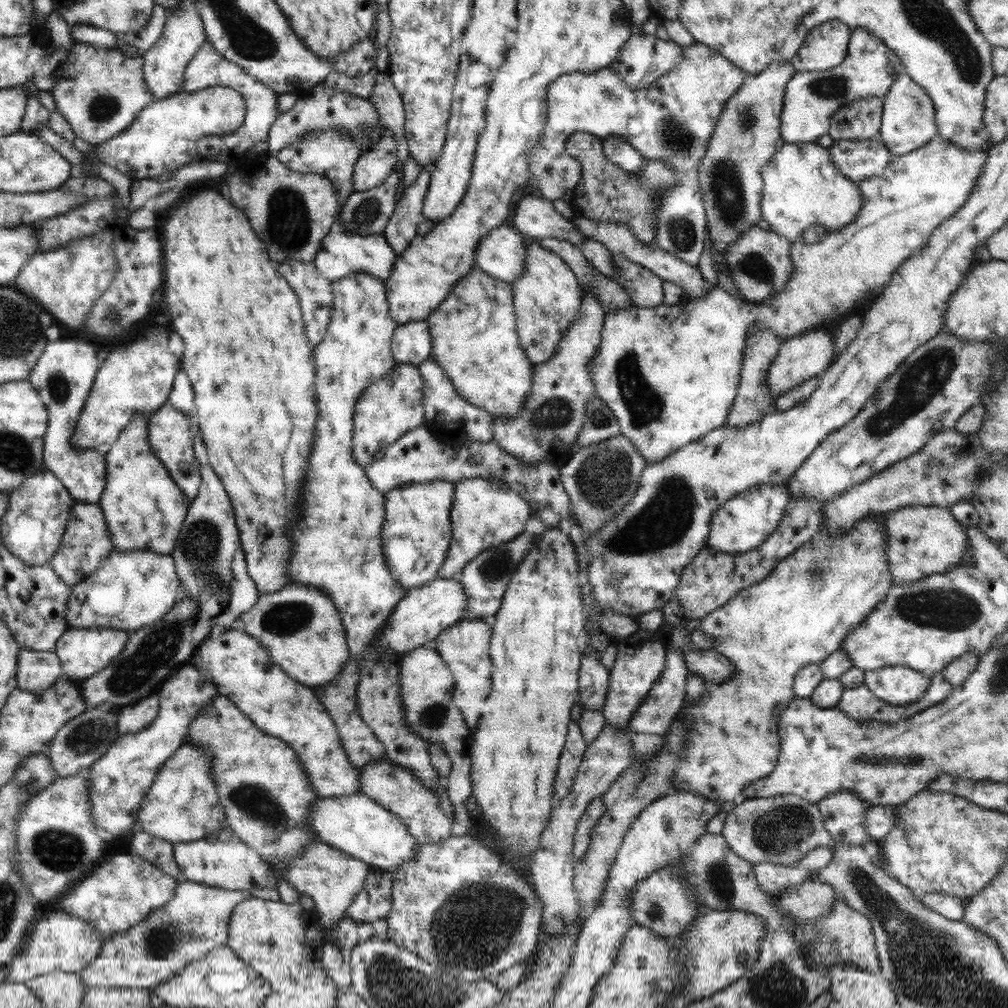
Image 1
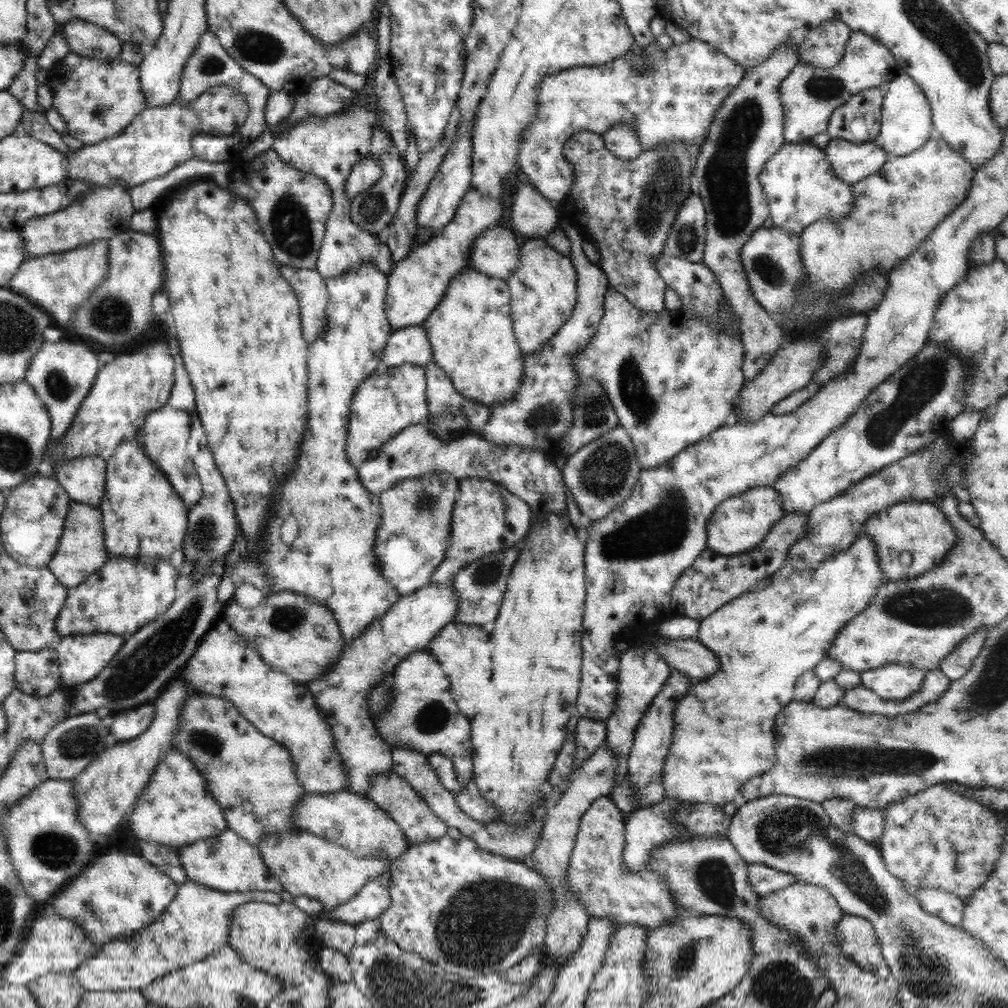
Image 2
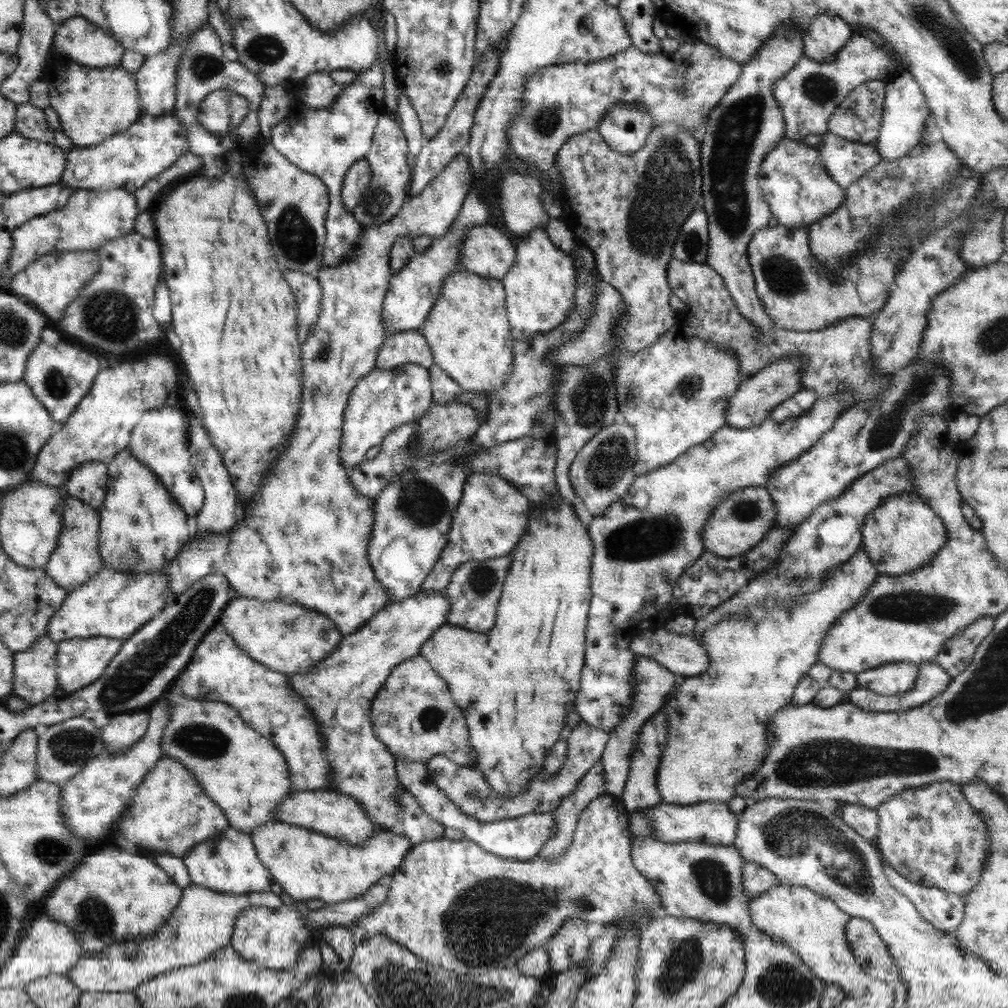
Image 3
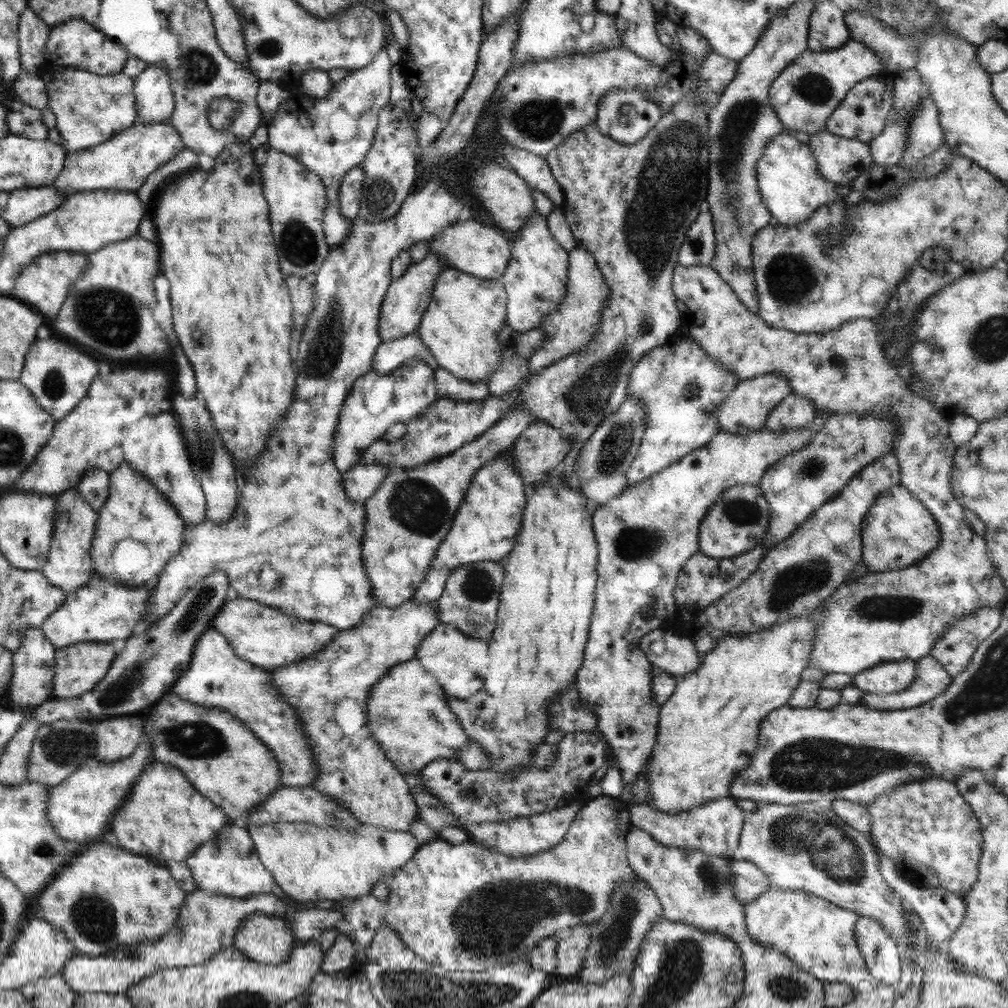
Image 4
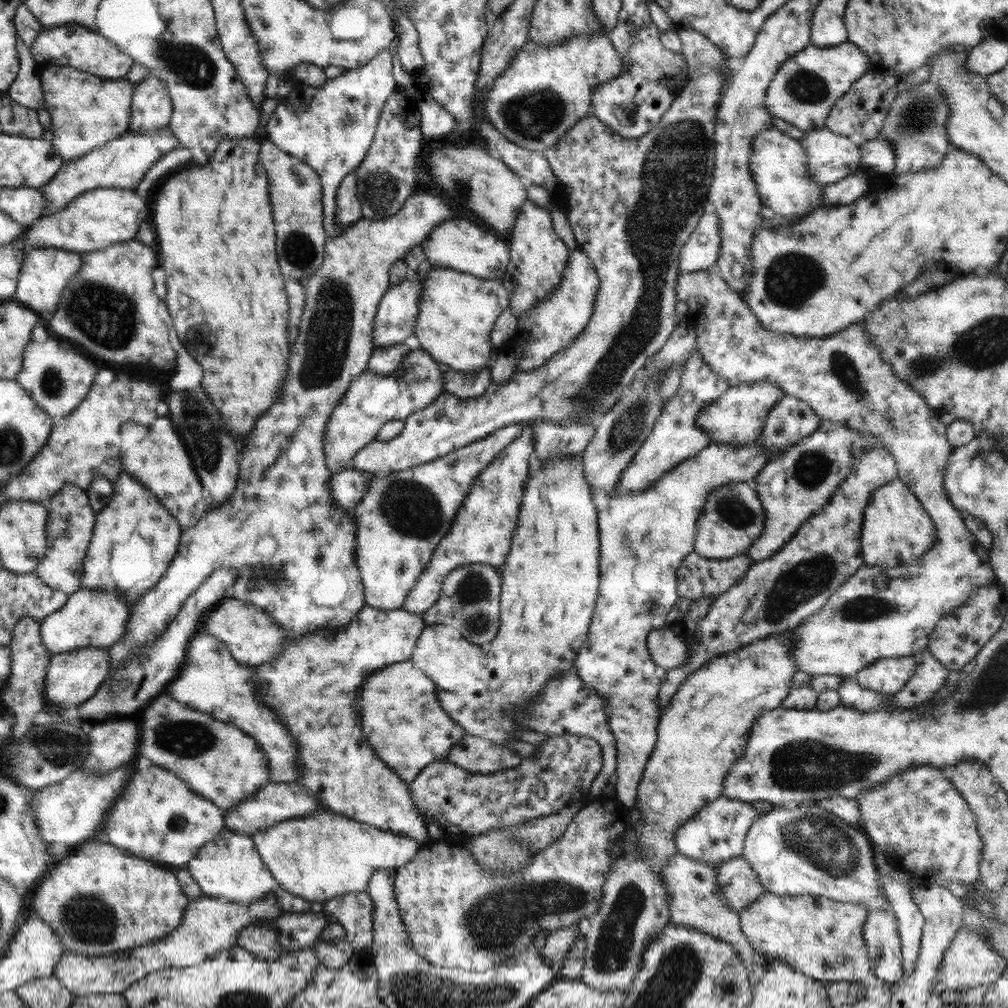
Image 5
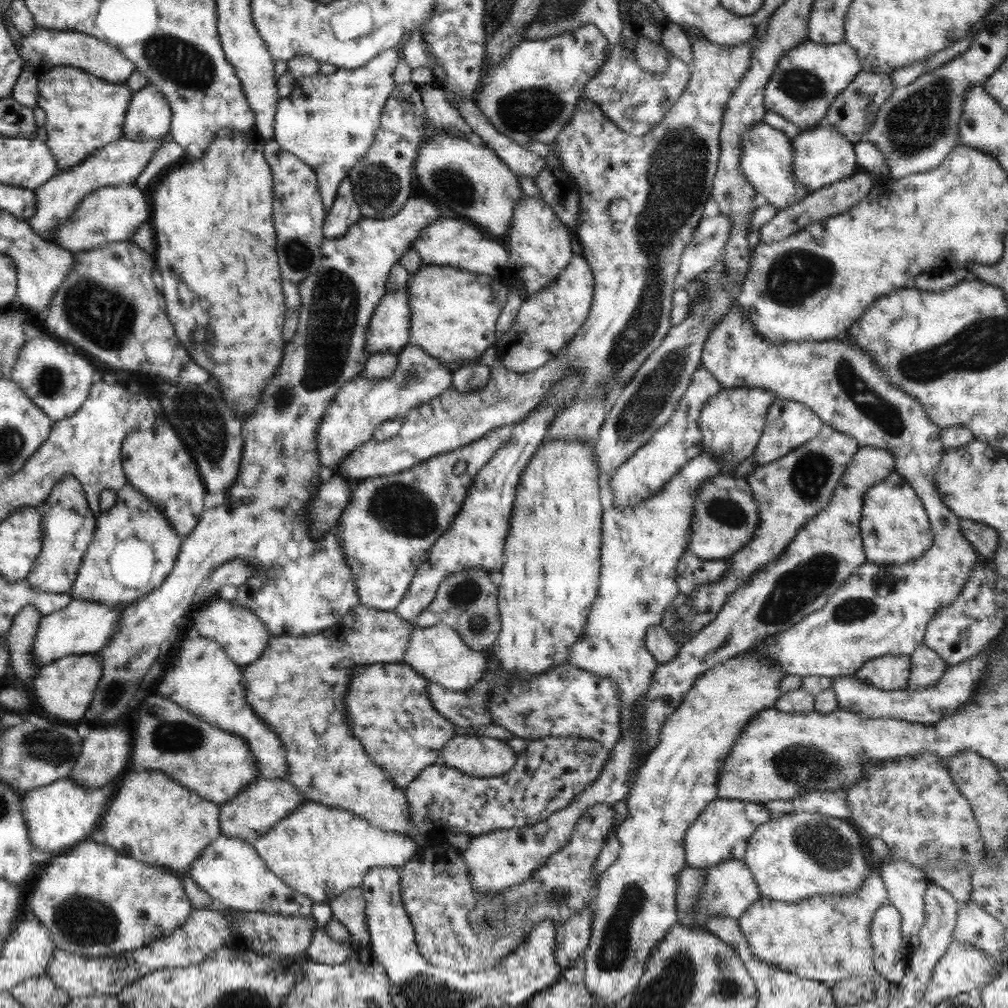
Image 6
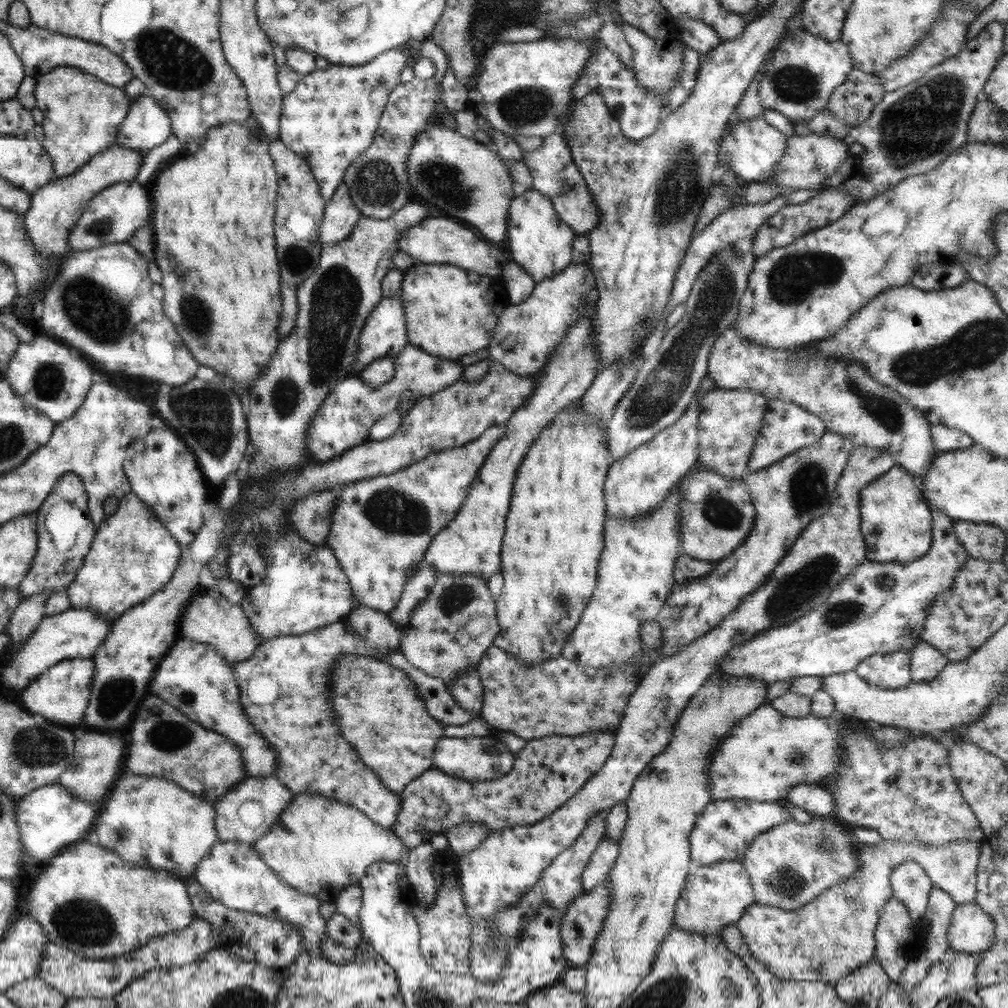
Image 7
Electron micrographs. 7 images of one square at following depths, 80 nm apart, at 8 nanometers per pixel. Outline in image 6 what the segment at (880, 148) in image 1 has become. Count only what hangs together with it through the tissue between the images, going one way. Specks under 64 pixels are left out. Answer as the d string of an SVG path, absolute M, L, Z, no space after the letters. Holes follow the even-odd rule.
M824 124L815 126L813 129L801 131L797 136L790 139L794 148L792 158L792 175L801 183L807 191L814 191L835 181L840 181L851 175L855 170L855 157L852 145L837 131L826 127Z

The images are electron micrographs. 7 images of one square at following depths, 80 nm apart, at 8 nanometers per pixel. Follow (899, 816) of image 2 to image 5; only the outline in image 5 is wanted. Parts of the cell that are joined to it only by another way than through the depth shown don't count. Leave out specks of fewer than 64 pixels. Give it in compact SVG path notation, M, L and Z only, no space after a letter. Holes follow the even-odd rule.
M922 764L915 768L906 768L892 774L881 785L875 785L855 797L859 826L868 841L878 849L885 860L892 866L908 872L909 877L919 886L941 885L948 882L962 882L971 887L978 876L978 864L981 861L982 845L978 835L973 814L969 811L965 800L951 785L947 773L930 764Z

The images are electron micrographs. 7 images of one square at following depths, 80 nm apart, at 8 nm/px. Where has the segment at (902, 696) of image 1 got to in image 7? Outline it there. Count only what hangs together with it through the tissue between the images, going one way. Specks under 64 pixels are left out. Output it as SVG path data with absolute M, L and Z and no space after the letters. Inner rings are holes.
M907 650L872 654L857 663L854 671L867 684L895 690L907 686L910 679L910 656Z

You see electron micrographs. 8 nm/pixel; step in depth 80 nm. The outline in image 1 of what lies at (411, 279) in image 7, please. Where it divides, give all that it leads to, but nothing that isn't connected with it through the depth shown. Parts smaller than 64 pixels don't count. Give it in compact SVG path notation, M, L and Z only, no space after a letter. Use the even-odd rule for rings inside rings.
M476 266L462 276L446 298L431 312L424 321L431 340L430 355L435 364L443 370L451 381L455 392L475 408L482 408L492 418L498 416L515 416L524 405L530 391L531 364L523 349L517 342L515 334L515 318L511 302L510 283L489 276Z

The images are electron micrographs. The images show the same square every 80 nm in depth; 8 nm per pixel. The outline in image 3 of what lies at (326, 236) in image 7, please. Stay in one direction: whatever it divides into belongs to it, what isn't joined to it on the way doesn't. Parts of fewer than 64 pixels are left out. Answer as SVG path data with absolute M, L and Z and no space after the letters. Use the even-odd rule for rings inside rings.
M363 158L351 163L342 180L340 197L346 211L350 213L360 203L363 191L369 184L371 171L369 163Z

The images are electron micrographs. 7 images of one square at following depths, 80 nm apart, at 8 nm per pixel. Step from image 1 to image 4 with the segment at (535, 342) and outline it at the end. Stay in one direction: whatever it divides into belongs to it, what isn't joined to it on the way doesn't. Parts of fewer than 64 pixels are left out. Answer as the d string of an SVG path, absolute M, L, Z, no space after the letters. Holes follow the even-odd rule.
M536 211L518 230L517 239L510 244L511 262L499 278L506 294L505 322L513 334L539 327L547 313L555 311L566 293L568 251L557 244L546 227L546 219Z

